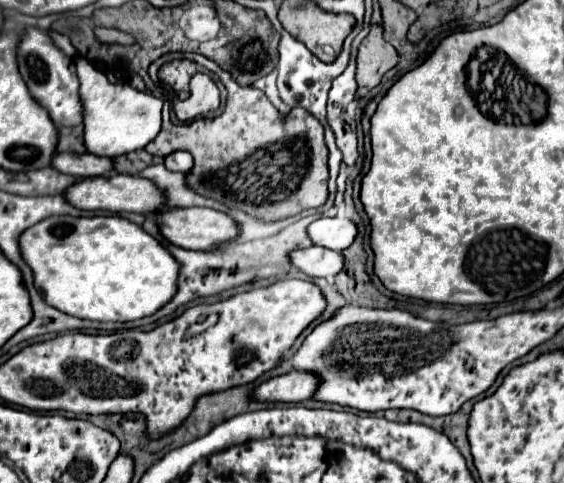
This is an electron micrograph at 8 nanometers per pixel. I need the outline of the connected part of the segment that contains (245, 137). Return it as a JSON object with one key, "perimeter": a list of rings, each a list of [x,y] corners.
{"perimeter":[[[176,52],[163,55],[150,65],[148,70],[150,78],[154,82],[159,82],[158,71],[162,64],[180,59],[180,57],[194,60],[220,76],[222,84],[228,90],[226,108],[216,118],[194,120],[200,114],[216,110],[220,104],[218,88],[212,82],[212,78],[208,74],[194,74],[190,80],[190,96],[186,100],[178,100],[178,98],[172,100],[174,114],[180,120],[192,120],[192,122],[190,124],[186,122],[182,126],[162,122],[160,134],[146,146],[146,152],[154,154],[154,156],[168,156],[170,152],[176,152],[176,150],[188,150],[194,156],[194,168],[188,174],[188,184],[192,190],[200,192],[202,196],[216,198],[216,200],[224,202],[228,208],[240,208],[240,210],[244,210],[252,216],[260,216],[264,220],[278,220],[278,218],[286,218],[286,216],[298,214],[308,208],[322,206],[328,200],[328,146],[324,142],[324,126],[320,124],[320,120],[316,116],[310,116],[310,112],[304,112],[304,108],[292,108],[292,112],[288,116],[280,116],[278,110],[264,96],[262,90],[258,90],[254,86],[238,86],[236,80],[226,70],[222,70],[212,60],[196,53]]]}

